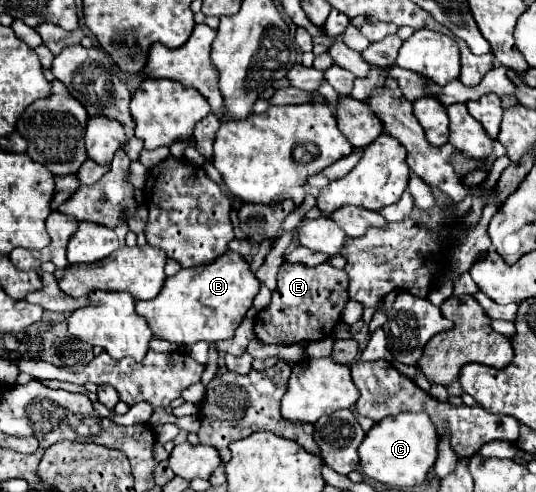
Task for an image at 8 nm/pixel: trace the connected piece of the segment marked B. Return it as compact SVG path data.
M227 251L209 265L181 269L177 275L167 277L155 299L137 303L137 313L147 319L157 339L177 345L193 345L197 341L217 343L233 337L257 291L259 281L249 271L249 263L239 253Z

